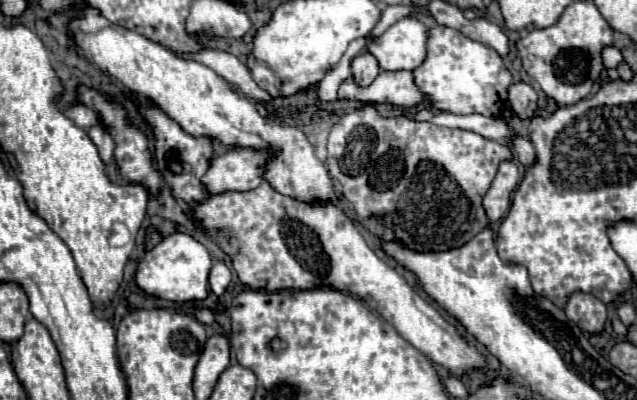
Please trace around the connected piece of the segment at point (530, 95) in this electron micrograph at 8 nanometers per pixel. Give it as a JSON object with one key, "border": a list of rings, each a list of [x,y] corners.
{"border":[[[518,82],[518,84],[512,84],[510,90],[508,90],[508,100],[510,100],[510,106],[512,106],[512,112],[520,118],[520,120],[530,120],[534,118],[534,112],[536,112],[536,92],[532,86],[524,84],[524,82]]]}

